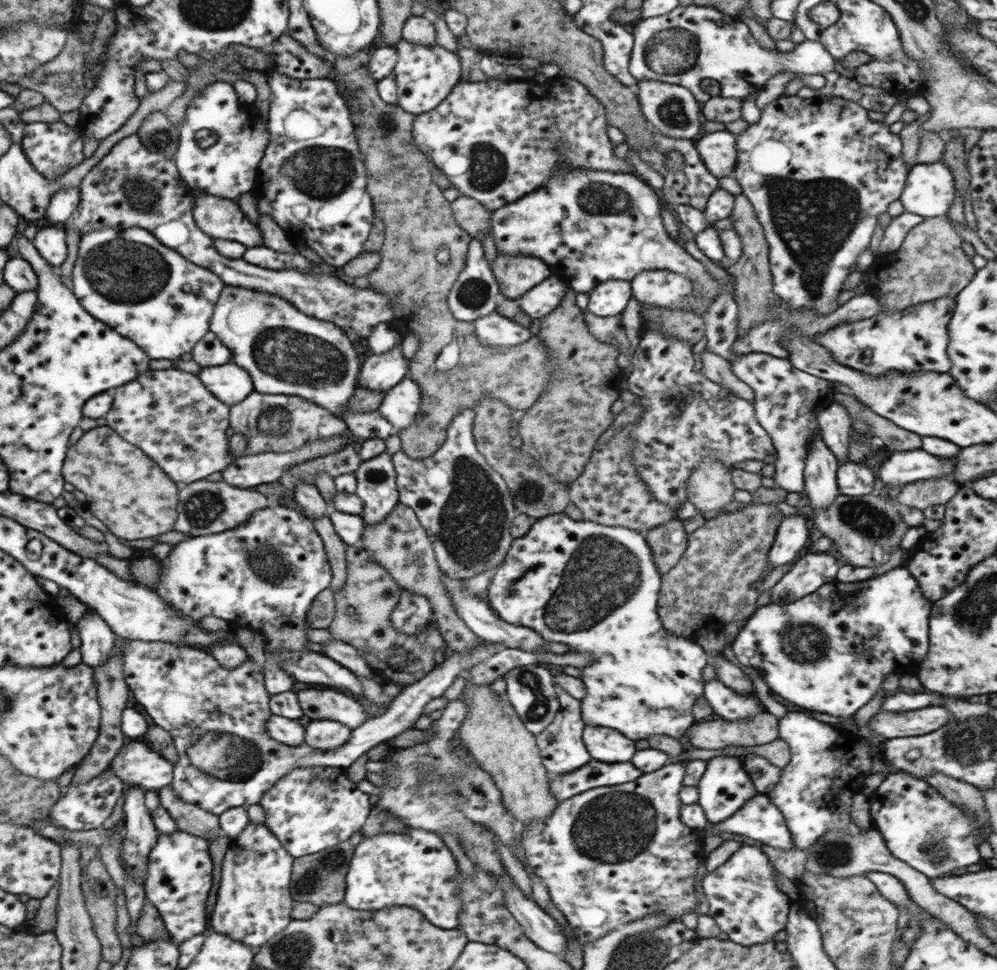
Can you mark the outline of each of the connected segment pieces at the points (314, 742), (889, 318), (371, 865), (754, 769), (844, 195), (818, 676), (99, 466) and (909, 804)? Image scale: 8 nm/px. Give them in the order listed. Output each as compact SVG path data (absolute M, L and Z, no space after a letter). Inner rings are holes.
M314 720L305 728L304 742L312 748L334 750L350 740L351 728L334 720Z
M942 297L902 311L879 313L866 320L862 319L858 322L839 324L815 336L814 341L827 348L836 362L865 372L868 375L884 375L888 371L900 371L906 375L922 371L948 373L952 363L947 355L949 343L947 326L954 314L954 310L956 310L956 297Z
M410 827L402 833L384 833L363 838L355 846L352 860L345 878L345 899L354 910L377 911L388 907L412 907L419 910L425 920L445 930L458 928L461 898L457 892L458 862L441 837L423 828Z
M753 753L738 756L738 758L743 762L746 774L750 776L757 793L767 794L772 792L774 786L780 782L781 769L770 765L765 758L756 756Z
M797 95L786 96L769 102L762 110L758 123L750 124L749 127L737 136L736 169L732 173L742 188L742 195L752 204L756 212L769 247L769 265L772 273L774 294L788 306L788 313L809 312L811 316L830 316L830 312L838 310L838 297L841 294L842 285L851 268L857 264L857 256L871 245L872 236L878 228L878 216L888 212L889 205L900 199L905 188L905 181L909 174L908 165L902 162L903 142L899 135L891 133L888 121L872 121L868 117L869 109L853 100L832 95L818 95L813 98L798 98Z
M899 566L864 581L827 582L816 592L790 604L771 602L758 607L740 626L731 648L738 663L758 671L778 698L782 696L802 708L830 716L854 718L856 710L878 694L886 675L915 671L924 661L929 652L932 607L933 603L923 595L916 578L905 566Z
M96 426L86 431L82 438L69 449L69 456L64 462L64 478L86 497L88 510L101 520L110 532L124 540L140 540L140 538L154 538L170 532L176 526L176 506L178 500L178 486L147 453L129 444L119 433L109 426Z
M894 770L869 797L870 814L874 828L882 835L888 850L902 860L929 876L930 879L957 874L976 868L981 861L973 816L954 806L923 780L914 778L909 772ZM940 841L945 848L945 857L937 864L931 860L927 844Z

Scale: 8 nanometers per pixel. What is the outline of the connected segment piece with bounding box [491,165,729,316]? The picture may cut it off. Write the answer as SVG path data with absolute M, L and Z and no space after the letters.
M558 168L546 188L526 194L516 203L506 204L491 214L492 234L498 253L503 255L530 255L542 259L552 274L563 279L577 294L590 292L598 283L608 280L631 281L642 270L663 270L689 278L698 291L698 307L694 313L702 316L709 306L720 298L729 282L716 280L685 248L678 246L666 233L662 212L665 205L658 191L647 185L636 173L608 172L608 170L568 170Z

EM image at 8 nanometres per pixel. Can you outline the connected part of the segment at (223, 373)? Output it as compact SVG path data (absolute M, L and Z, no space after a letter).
M232 362L202 368L197 375L218 400L232 406L255 391L250 373Z

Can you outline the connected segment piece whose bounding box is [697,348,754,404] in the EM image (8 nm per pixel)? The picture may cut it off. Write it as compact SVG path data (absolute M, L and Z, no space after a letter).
M708 348L704 349L697 357L702 360L701 371L706 378L719 384L722 388L729 389L736 396L749 400L753 404L754 391L748 384L734 376L731 362L727 358L714 354Z

